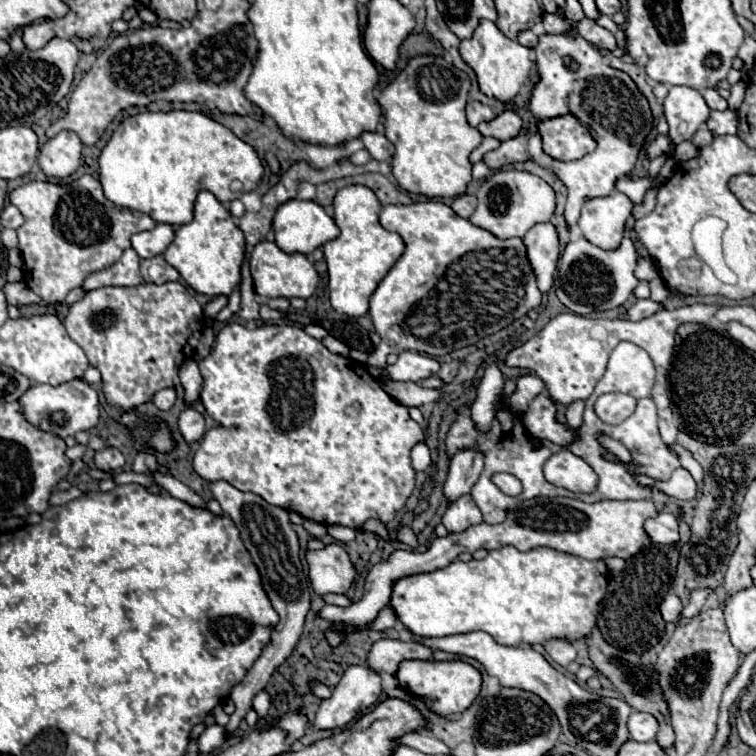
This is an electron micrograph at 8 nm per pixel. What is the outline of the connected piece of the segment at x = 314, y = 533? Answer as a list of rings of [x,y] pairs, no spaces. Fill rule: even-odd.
[[[305,519],[305,521],[303,521],[303,527],[305,527],[305,531],[307,531],[311,537],[315,537],[315,539],[321,539],[321,537],[327,535],[327,527],[321,525],[321,523],[317,523],[317,521]]]

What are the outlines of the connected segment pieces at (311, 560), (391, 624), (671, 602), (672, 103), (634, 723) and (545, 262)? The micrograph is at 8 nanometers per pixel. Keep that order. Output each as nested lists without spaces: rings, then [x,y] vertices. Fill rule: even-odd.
[[[327,545],[321,551],[307,551],[309,579],[317,595],[347,593],[355,579],[355,567],[347,551],[339,545]]]
[[[387,605],[385,609],[381,609],[377,621],[373,621],[373,625],[369,625],[369,627],[371,627],[371,629],[379,629],[379,631],[383,631],[383,629],[395,628],[399,625],[400,622],[397,620],[395,612],[389,605]]]
[[[667,593],[665,601],[661,603],[663,619],[669,621],[669,623],[679,623],[681,621],[681,611],[683,611],[683,605],[681,605],[679,597],[673,595],[673,593]]]
[[[671,87],[665,97],[665,119],[669,123],[669,137],[675,145],[687,141],[695,131],[707,123],[709,105],[703,95],[691,87]]]
[[[631,713],[629,717],[629,733],[635,741],[653,741],[657,735],[659,723],[651,713]]]
[[[537,223],[523,237],[533,271],[537,273],[537,285],[541,293],[549,293],[553,285],[553,273],[559,261],[559,235],[553,223]]]

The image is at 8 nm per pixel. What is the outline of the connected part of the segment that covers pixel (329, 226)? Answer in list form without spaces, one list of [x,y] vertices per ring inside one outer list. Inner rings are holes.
[[[291,199],[279,207],[273,219],[273,231],[275,231],[275,243],[281,245],[285,253],[305,253],[305,255],[339,235],[339,227],[335,225],[333,217],[329,217],[319,203],[303,199]]]

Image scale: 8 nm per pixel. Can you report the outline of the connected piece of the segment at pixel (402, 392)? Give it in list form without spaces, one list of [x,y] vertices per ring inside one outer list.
[[[385,379],[381,381],[381,387],[397,401],[401,401],[403,405],[411,407],[411,405],[423,405],[423,403],[433,403],[441,397],[441,391],[437,389],[425,389],[425,387],[419,387],[415,383],[395,383],[391,379]]]

